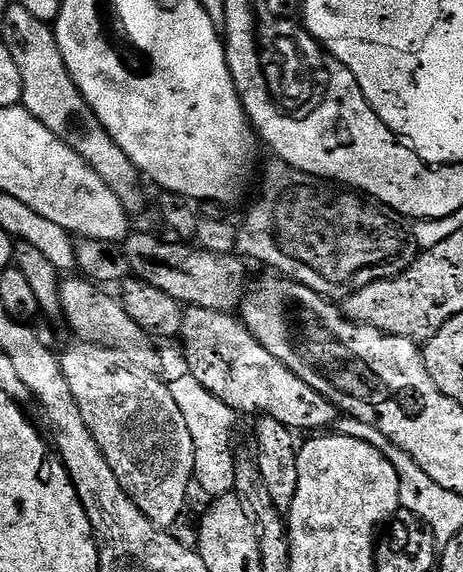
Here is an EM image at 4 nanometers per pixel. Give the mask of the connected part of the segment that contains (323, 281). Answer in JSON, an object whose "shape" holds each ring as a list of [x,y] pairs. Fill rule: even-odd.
{"shape":[[[271,161],[265,164],[260,178],[260,195],[236,231],[236,250],[241,255],[249,254],[254,261],[265,262],[283,277],[325,296],[347,296],[380,278],[393,278],[417,258],[418,247],[405,219],[386,204],[359,190],[322,184],[321,179],[298,172],[298,168],[285,162]]]}

